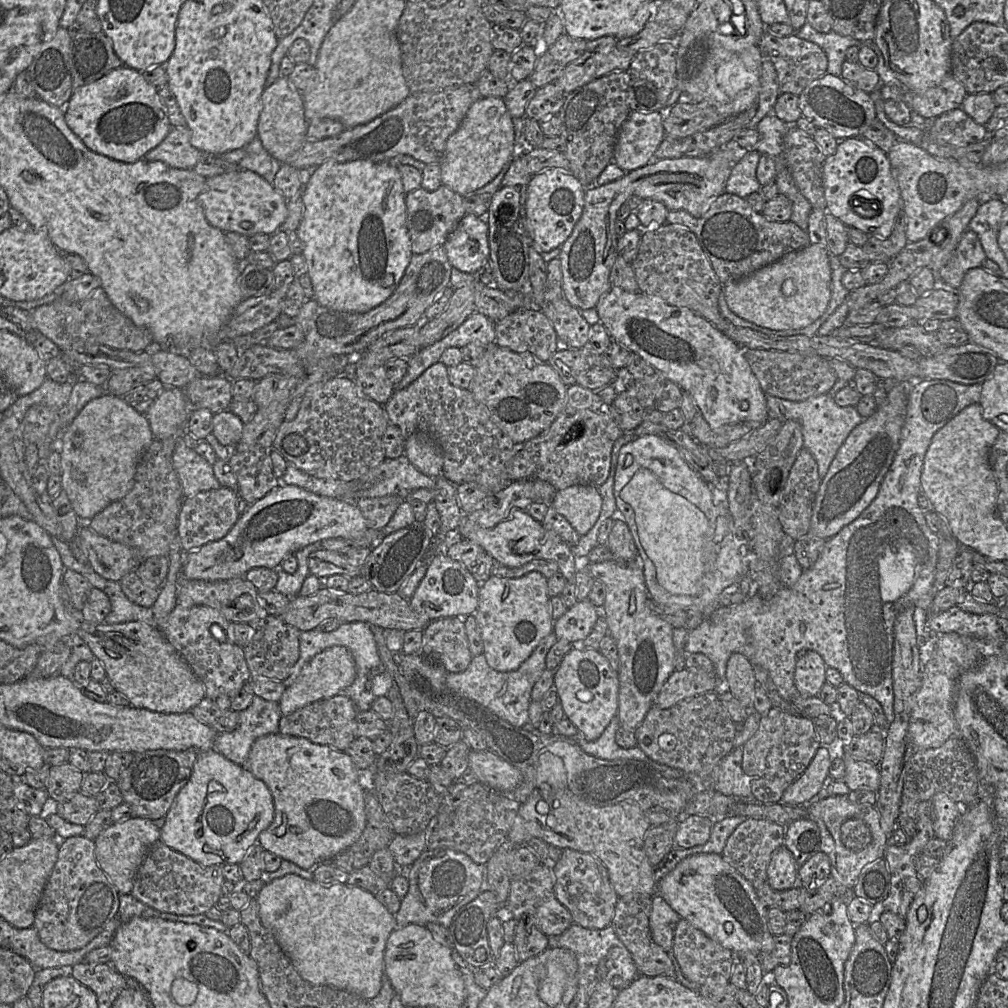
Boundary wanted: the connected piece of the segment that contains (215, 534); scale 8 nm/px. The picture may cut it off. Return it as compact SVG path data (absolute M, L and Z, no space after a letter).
M220 487L215 490L202 491L184 498L178 516L178 536L184 553L199 549L203 545L222 539L235 525L240 517L237 490Z

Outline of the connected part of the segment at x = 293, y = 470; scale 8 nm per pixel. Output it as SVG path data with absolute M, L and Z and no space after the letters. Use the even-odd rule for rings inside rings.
M401 455L395 459L385 458L379 465L370 469L366 474L351 481L316 478L287 461L285 473L279 479L279 482L295 485L314 494L346 502L357 502L361 498L384 497L388 495L399 495L405 498L414 490L435 488L435 478L420 472L405 455Z

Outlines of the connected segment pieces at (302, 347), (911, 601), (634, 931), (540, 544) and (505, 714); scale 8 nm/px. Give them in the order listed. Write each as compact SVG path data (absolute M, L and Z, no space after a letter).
M442 246L422 254L413 254L405 273L392 295L375 308L364 312L337 311L321 306L314 299L305 300L300 306L294 323L303 332L303 340L296 347L300 357L308 362L318 362L333 355L357 356L385 333L399 328L419 325L425 310L450 286L453 267Z
M918 380L913 382L912 390L908 396L908 405L906 409L905 420L901 429L900 435L900 445L894 456L893 462L889 467L884 479L881 482L879 491L875 499L871 504L847 526L843 527L835 536L826 540L826 543L815 561L815 563L808 569L803 570L797 580L797 582L792 586L781 585L777 592L769 599L763 599L758 594L753 594L748 597L744 602L731 605L731 606L720 606L717 608L709 618L705 618L699 627L688 632L686 645L684 651L687 654L702 653L709 658L713 663L715 673L719 678L719 687L725 687L726 684L726 665L729 657L733 653L742 654L746 657L752 666L757 665L769 673L778 693L780 696L787 700L792 701L796 694L799 694L794 683L794 673L796 667L796 661L798 658L798 653L805 650L812 650L817 652L823 658L827 667L835 668L838 670L846 684L849 684L855 688L860 694L868 694L875 698L882 706L884 714L888 723L894 721L894 691L893 691L893 678L892 678L892 662L894 653L894 623L898 614L907 606L912 606L914 608L920 608L927 612L928 618L926 622L927 628L934 631L936 634L956 632L960 635L971 636L973 638L983 640L987 644L991 645L993 649L996 649L1001 653L1000 647L1002 641L1004 640L1004 635L1000 629L997 619L992 614L974 614L962 610L960 607L953 606L950 609L943 611L941 613L931 615L930 608L932 602L939 590L936 590L934 585L936 565L938 560L938 552L940 547L940 537L931 531L928 527L925 512L918 505L918 495L921 489L921 473L924 463L924 458L926 452L931 444L932 438L935 433L941 429L949 420L956 416L965 407L978 403L980 400L982 391L982 384L971 384L965 385L949 380Z
M628 894L619 897L615 906L611 926L617 937L629 951L639 975L647 977L675 977L675 970L667 952L657 945L651 935L650 914L652 896L646 894Z
M513 510L508 519L492 528L474 527L468 537L463 538L477 543L495 562L507 567L520 567L536 559L553 560L558 564L566 581L574 580L575 583L575 556L571 547L554 531L544 528L541 522L536 521L525 510Z
M554 632L548 634L518 669L507 672L492 669L487 664L483 653L479 654L471 659L464 671L447 673L446 684L451 690L478 702L511 725L523 727L529 721L528 708L531 702L532 688L546 670L546 656L557 641Z

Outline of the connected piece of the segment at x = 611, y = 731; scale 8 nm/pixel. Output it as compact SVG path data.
M617 714L612 718L602 735L594 741L587 741L579 732L574 736L580 748L587 754L599 759L636 759L649 763L649 758L644 756L644 752L636 745L633 748L624 749L615 742L615 734L620 726Z

